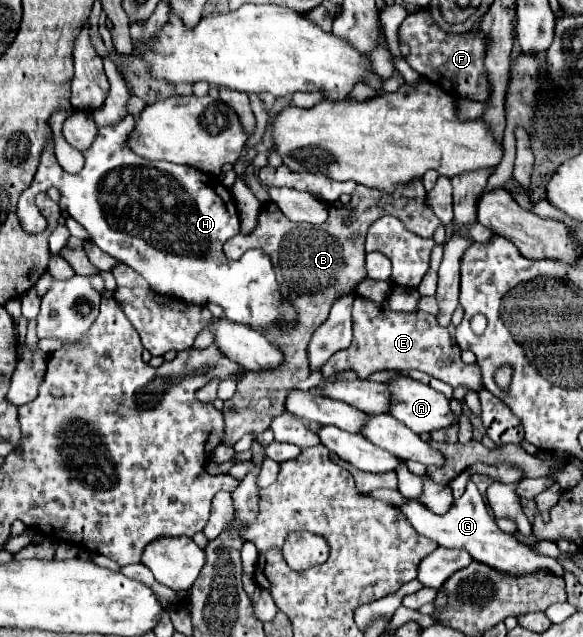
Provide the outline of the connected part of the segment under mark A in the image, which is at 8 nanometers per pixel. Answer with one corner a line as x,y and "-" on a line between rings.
398,377
392,383
388,383
390,393
392,393
392,405
390,405
390,415
394,415
400,423
404,423
408,429
412,429
414,433
422,435
422,433
432,433
436,429
448,429
456,423
456,417
450,409
450,401
434,391
432,387
420,385
414,379
408,377

